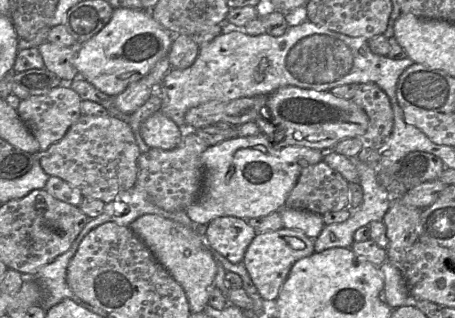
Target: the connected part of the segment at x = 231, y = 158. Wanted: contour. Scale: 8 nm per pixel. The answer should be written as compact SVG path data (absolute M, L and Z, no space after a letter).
M260 132L208 146L202 153L204 173L200 195L185 212L194 224L205 225L222 216L249 219L278 212L301 171L323 160L323 156L323 150L303 146L274 148L270 139Z

